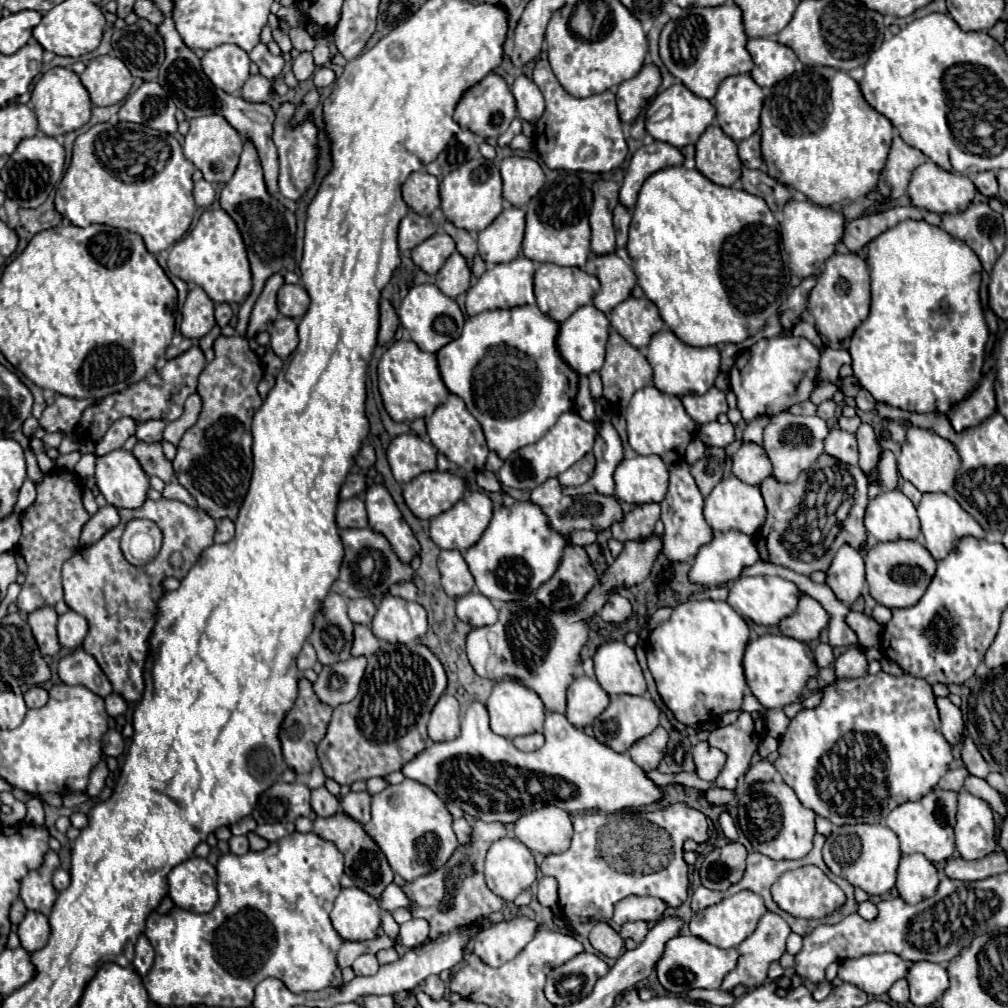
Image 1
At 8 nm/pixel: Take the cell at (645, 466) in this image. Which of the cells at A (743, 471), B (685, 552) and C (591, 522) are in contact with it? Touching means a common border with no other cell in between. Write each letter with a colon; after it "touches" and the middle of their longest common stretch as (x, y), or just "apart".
A: apart
B: touches (668, 484)
C: touches (618, 499)

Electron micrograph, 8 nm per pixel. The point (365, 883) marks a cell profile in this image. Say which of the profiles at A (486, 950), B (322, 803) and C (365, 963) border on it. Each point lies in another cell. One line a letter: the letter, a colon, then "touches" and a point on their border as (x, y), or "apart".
A: apart
B: touches (328, 816)
C: apart

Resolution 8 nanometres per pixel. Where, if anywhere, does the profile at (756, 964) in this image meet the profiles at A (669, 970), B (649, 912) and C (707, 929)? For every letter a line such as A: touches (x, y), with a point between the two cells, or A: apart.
A: touches (732, 969)
B: apart
C: touches (752, 931)

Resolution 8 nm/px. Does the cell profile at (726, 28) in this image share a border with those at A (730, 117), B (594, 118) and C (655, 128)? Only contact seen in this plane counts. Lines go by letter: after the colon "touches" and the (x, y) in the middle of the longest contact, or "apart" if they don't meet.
A: touches (723, 80)
B: apart
C: touches (692, 91)

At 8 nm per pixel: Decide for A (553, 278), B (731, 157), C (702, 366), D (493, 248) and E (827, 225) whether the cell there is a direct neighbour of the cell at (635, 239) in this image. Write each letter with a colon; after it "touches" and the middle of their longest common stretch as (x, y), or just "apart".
A: apart
B: touches (713, 181)
C: touches (686, 343)
D: apart
E: touches (781, 249)

